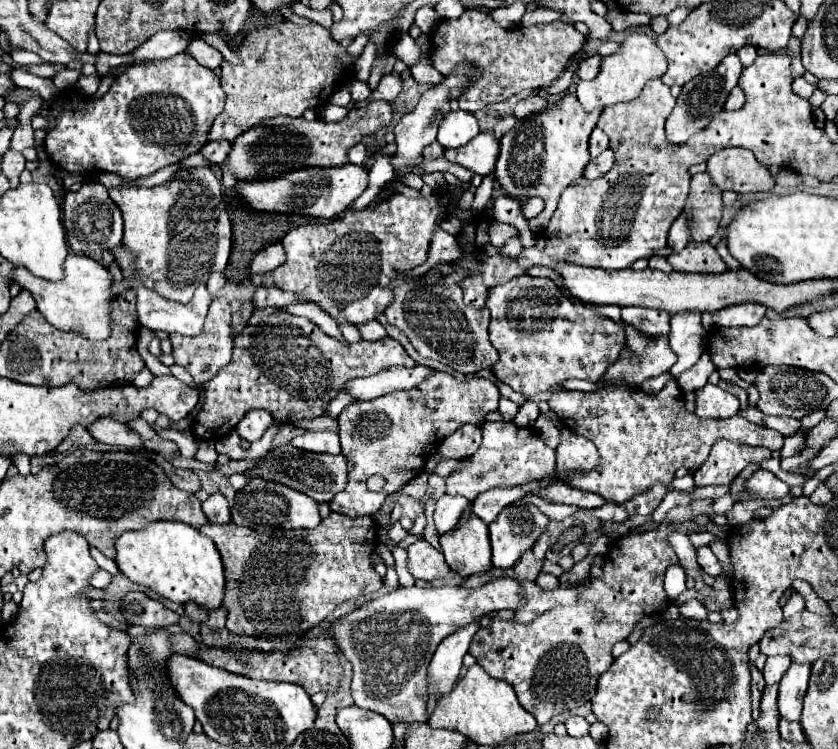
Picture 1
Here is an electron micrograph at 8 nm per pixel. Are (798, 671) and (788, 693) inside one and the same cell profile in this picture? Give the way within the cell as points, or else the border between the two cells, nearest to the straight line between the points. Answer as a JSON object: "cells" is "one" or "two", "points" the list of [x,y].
{"cells":"one","points":[[793,682]]}

